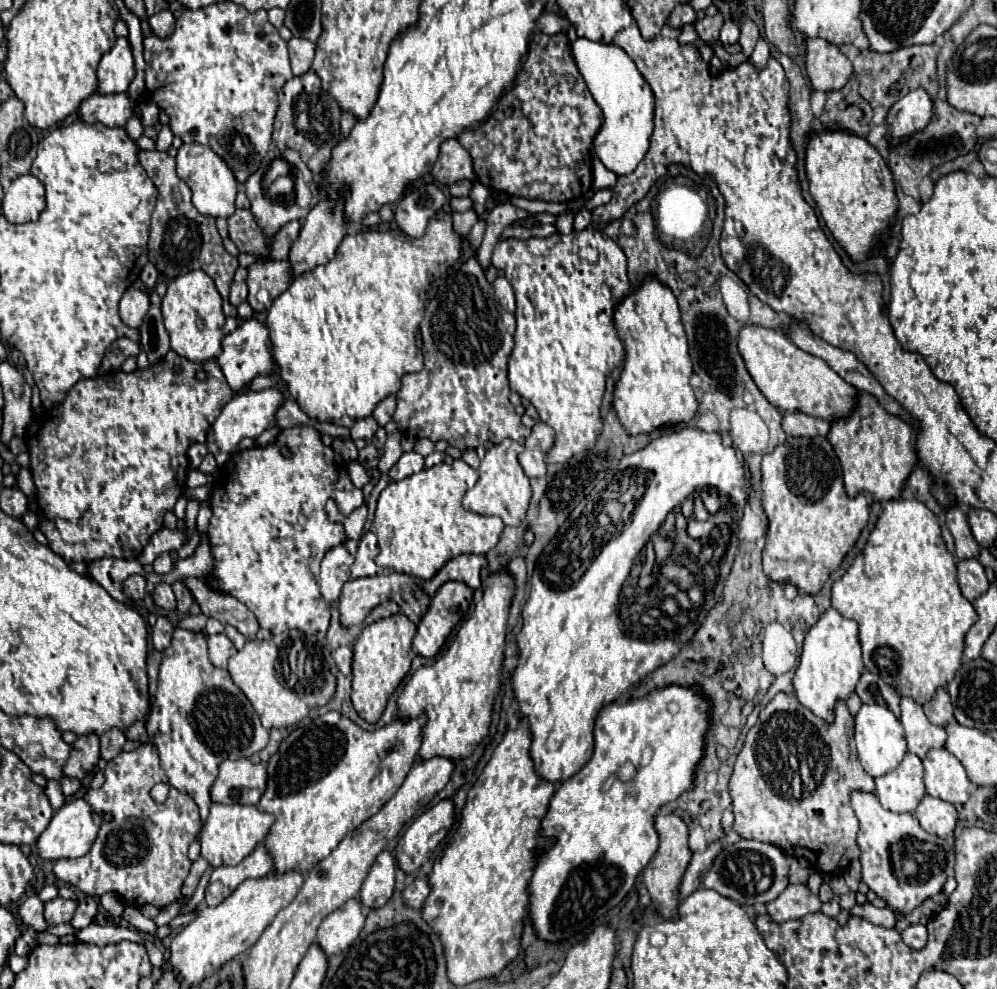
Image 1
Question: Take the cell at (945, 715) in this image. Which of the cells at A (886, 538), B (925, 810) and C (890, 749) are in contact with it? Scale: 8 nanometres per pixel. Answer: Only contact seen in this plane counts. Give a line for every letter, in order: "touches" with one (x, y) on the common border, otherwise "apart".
A: touches (934, 694)
B: apart
C: apart

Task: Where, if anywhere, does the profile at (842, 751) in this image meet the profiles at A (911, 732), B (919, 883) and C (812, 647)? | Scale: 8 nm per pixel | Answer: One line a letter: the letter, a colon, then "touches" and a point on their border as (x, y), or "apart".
A: apart
B: touches (856, 816)
C: touches (817, 715)

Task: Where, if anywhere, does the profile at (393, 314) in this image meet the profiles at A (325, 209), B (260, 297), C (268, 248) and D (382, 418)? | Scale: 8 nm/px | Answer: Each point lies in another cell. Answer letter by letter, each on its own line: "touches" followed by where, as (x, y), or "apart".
A: touches (322, 264)
B: touches (277, 297)
C: apart
D: touches (380, 401)

